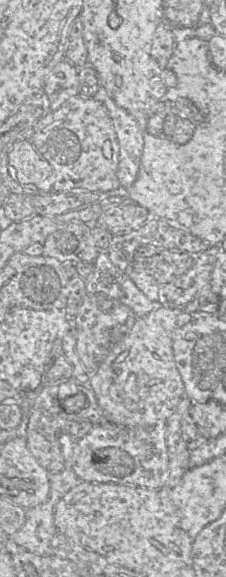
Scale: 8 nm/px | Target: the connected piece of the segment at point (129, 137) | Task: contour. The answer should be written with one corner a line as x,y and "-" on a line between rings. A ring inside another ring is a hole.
99,83
95,100
105,104
120,146
117,176
123,188
130,187
138,177
140,163
144,151
144,136
134,116
120,107

